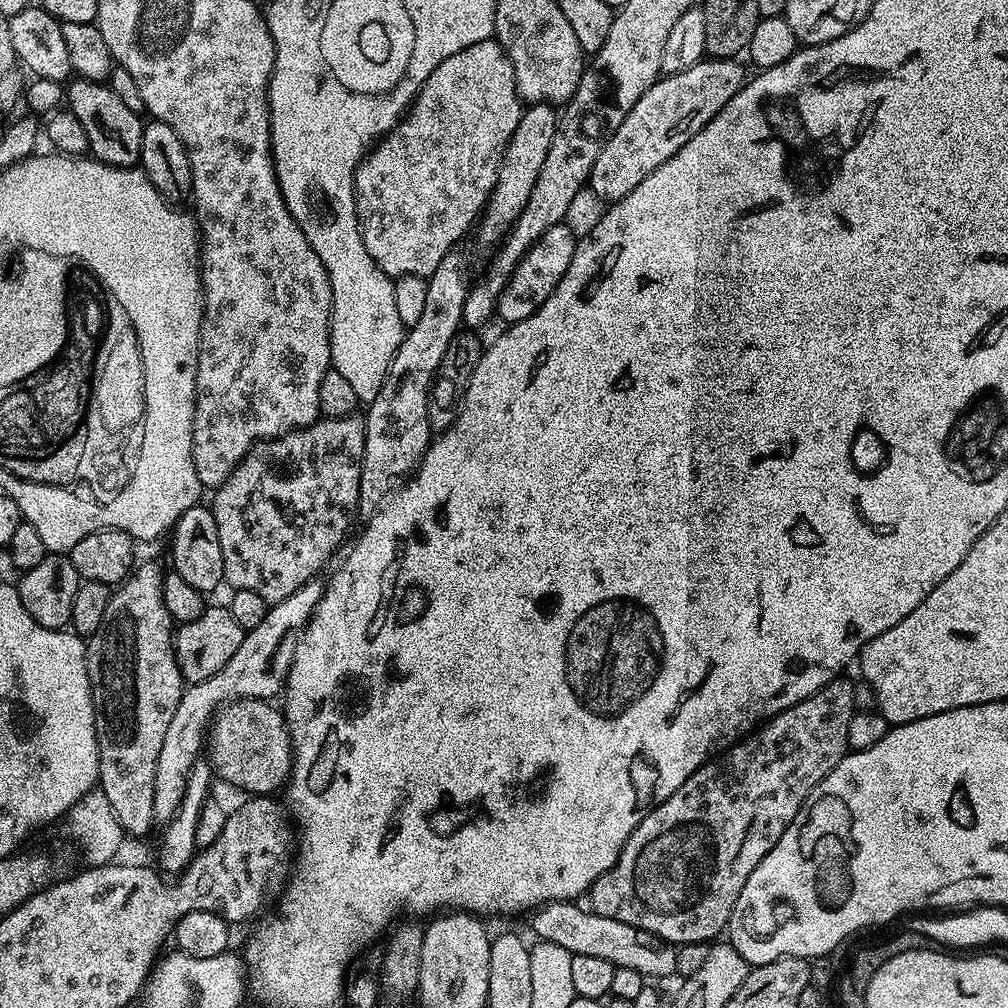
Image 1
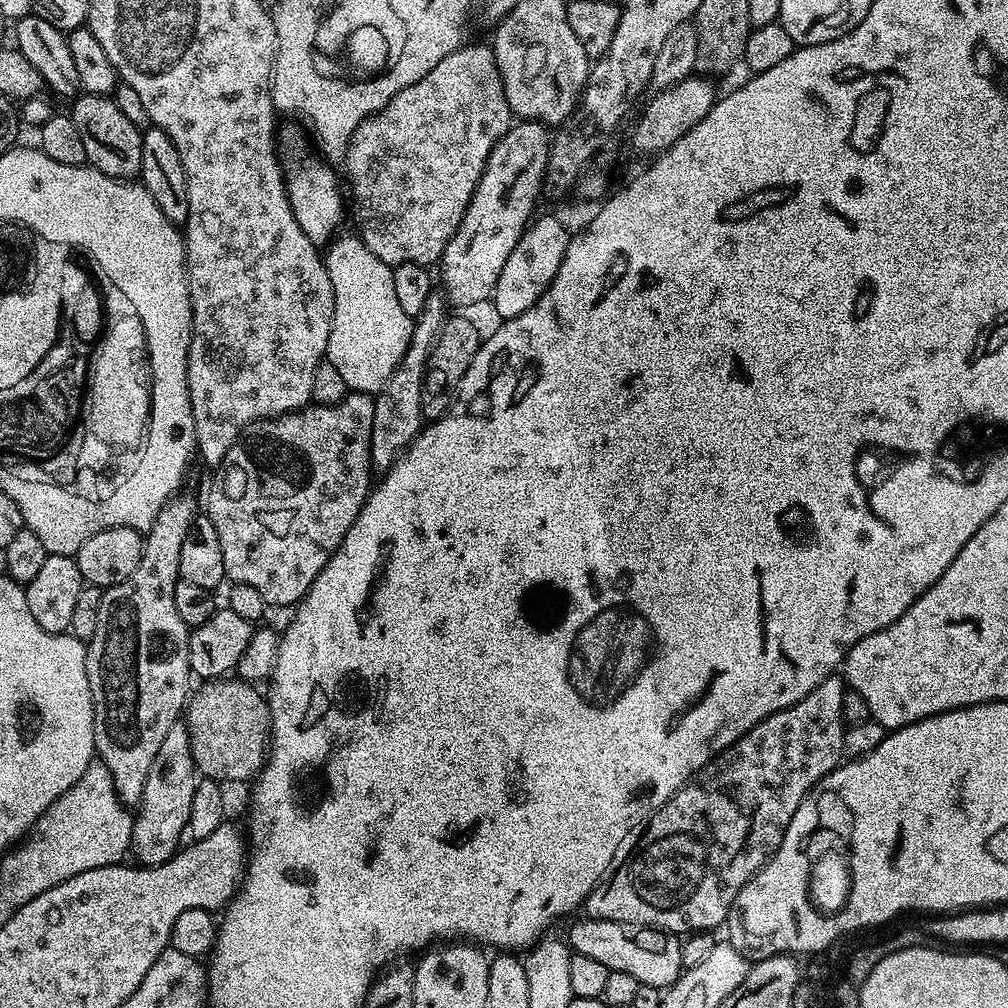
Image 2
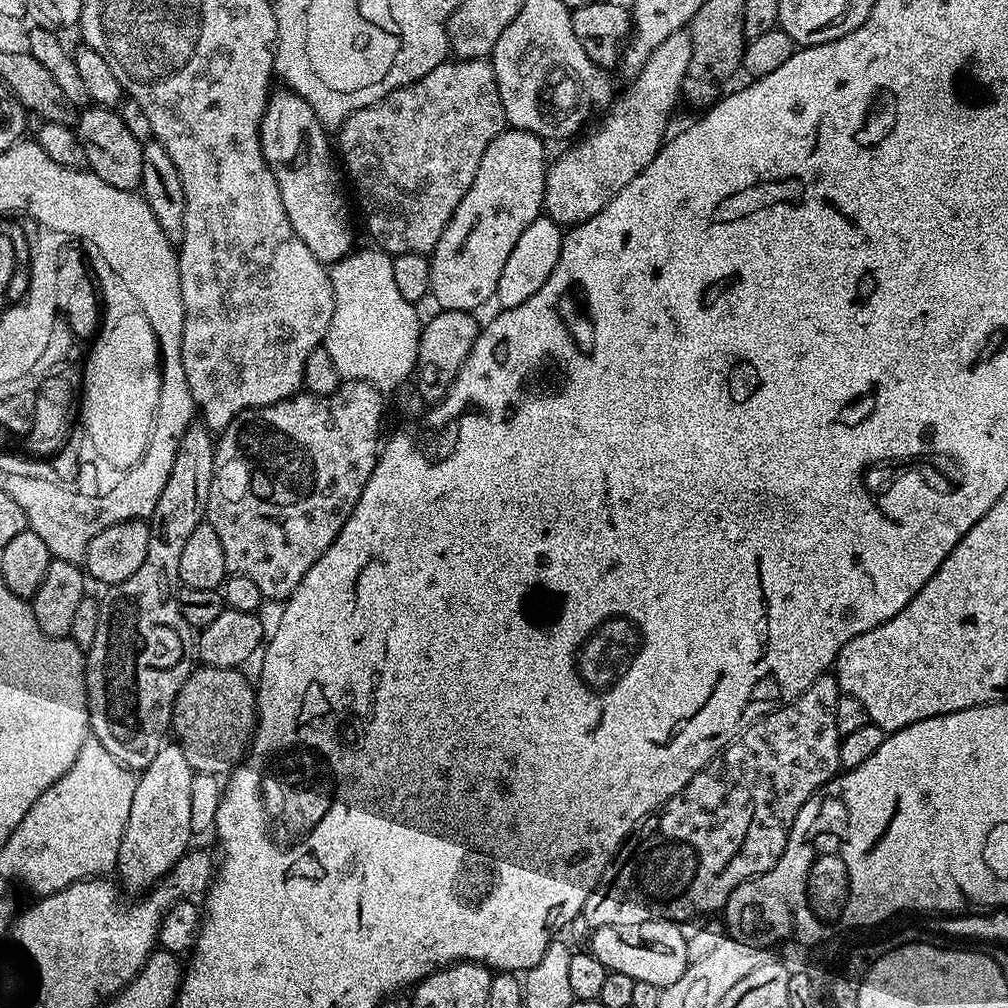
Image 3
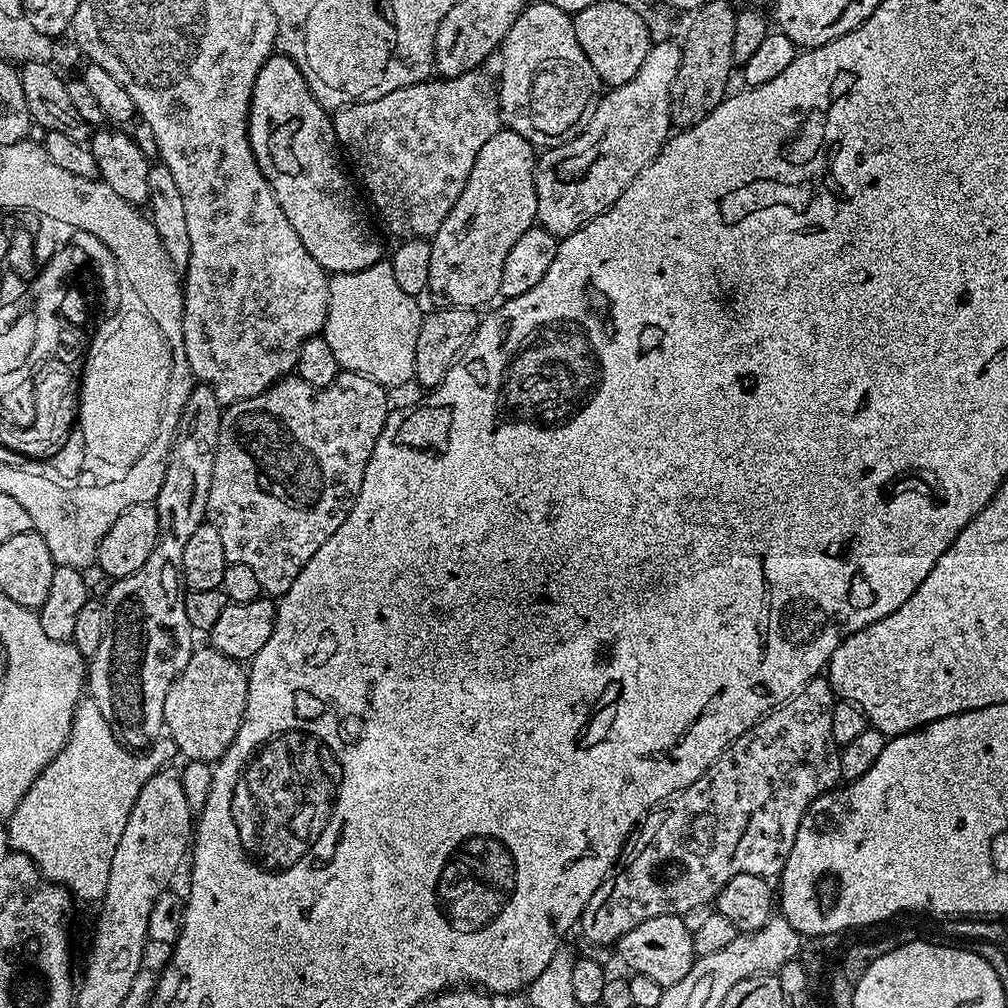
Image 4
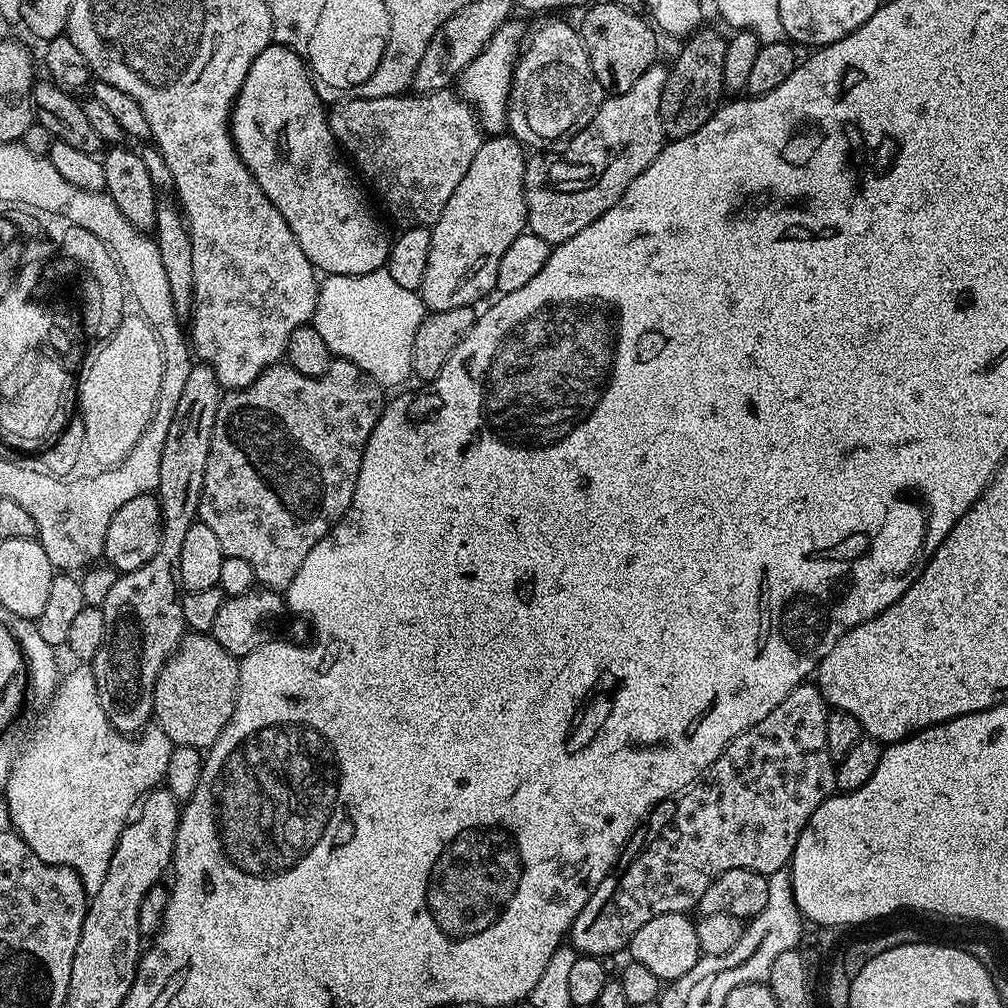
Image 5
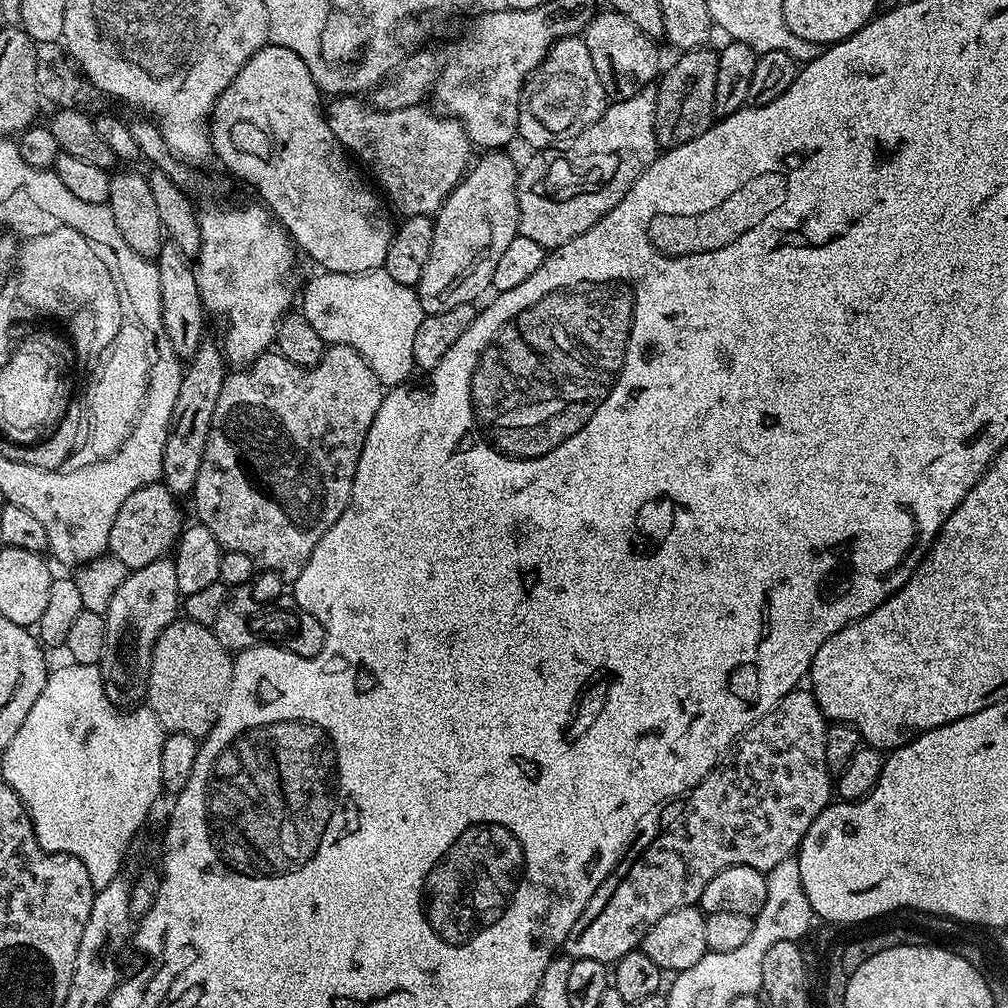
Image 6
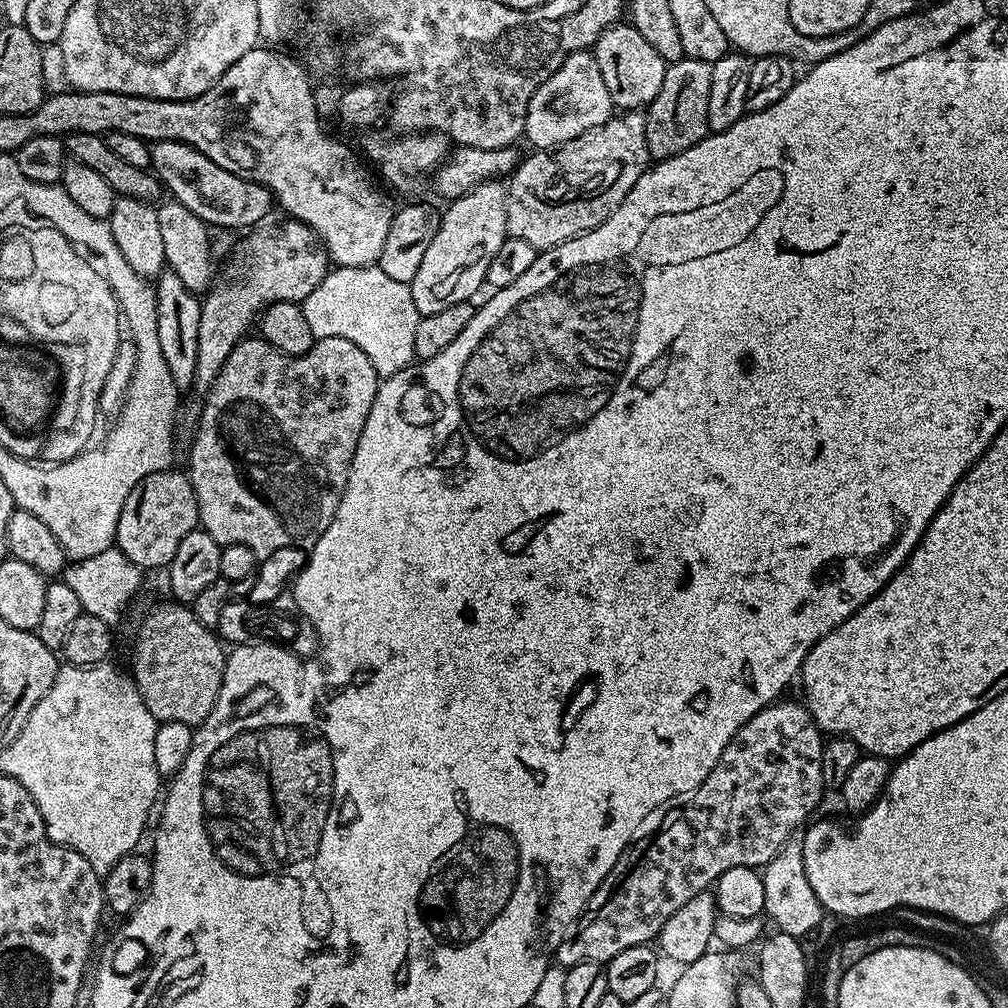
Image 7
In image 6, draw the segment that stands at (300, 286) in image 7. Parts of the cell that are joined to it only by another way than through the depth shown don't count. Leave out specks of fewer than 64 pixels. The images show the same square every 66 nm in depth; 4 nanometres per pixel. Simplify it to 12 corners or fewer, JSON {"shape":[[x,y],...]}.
{"shape":[[219,343],[187,361],[162,482],[187,497],[229,365]]}

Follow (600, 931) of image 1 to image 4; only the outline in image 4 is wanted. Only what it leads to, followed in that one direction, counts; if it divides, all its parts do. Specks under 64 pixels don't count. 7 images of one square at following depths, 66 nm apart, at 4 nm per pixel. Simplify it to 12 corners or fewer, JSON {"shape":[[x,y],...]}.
{"shape":[[655,916],[614,948],[663,988],[698,959],[685,917]]}

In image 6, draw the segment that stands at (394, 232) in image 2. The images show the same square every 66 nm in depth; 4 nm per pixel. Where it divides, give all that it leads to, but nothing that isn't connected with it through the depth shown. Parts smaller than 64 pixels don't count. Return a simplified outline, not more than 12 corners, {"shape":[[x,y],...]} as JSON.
{"shape":[[340,94],[334,138],[404,218],[435,217],[474,145],[428,106]]}

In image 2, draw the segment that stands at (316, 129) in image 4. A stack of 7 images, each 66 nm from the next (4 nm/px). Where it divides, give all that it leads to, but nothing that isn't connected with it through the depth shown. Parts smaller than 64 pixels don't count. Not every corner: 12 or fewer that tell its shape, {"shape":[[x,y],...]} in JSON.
{"shape":[[296,122],[279,129],[290,210],[310,242],[341,231],[335,167]]}

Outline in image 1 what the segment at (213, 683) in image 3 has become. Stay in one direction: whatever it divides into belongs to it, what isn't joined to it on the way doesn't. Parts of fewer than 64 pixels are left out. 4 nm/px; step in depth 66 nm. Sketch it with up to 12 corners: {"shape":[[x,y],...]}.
{"shape":[[229,700],[212,718],[212,771],[244,794],[292,772],[283,711]]}

